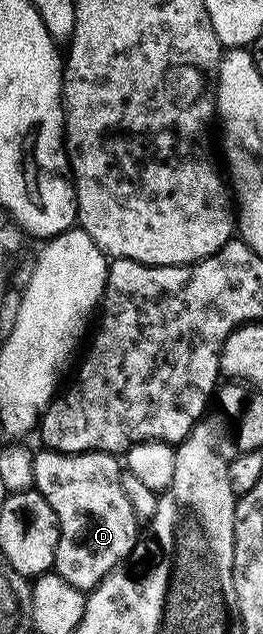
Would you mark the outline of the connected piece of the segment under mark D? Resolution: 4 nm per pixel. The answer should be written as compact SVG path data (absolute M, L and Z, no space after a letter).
M46 448L40 451L31 460L31 479L34 489L49 500L49 508L53 508L57 516L59 539L54 573L69 580L69 584L78 590L90 592L126 563L141 537L141 523L129 504L129 496L125 496L125 488L121 488L120 459L114 454L106 454L104 450L86 450L80 454L58 454L56 450Z

